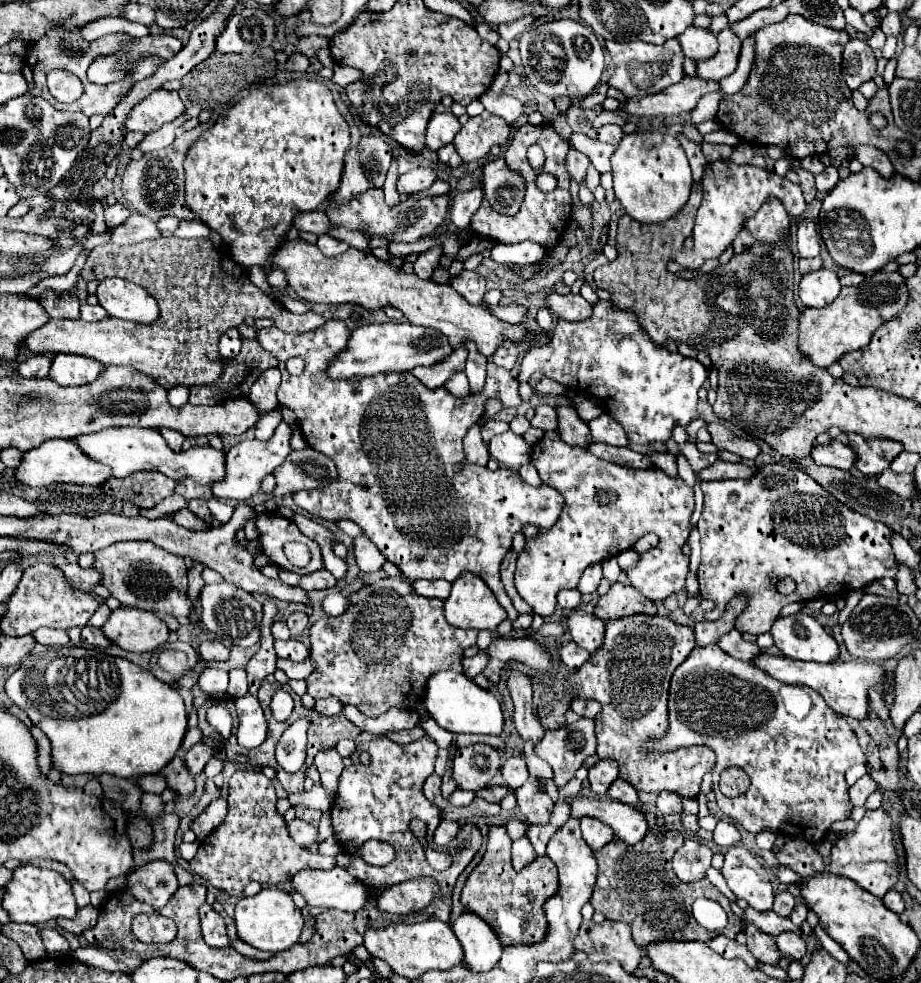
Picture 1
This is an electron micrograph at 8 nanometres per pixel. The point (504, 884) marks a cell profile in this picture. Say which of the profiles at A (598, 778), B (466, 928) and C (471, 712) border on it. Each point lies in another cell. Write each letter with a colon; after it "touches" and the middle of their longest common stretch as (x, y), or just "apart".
A: apart
B: touches (487, 923)
C: apart

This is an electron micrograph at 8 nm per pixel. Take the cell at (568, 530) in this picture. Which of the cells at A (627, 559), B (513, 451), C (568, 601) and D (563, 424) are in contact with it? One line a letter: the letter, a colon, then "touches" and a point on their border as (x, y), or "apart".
A: touches (633, 565)
B: touches (530, 453)
C: touches (561, 591)
D: touches (567, 442)

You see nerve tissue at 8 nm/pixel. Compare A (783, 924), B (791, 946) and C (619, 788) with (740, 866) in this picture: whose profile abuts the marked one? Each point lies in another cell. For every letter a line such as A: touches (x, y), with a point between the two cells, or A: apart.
A: touches (759, 910)
B: apart
C: apart

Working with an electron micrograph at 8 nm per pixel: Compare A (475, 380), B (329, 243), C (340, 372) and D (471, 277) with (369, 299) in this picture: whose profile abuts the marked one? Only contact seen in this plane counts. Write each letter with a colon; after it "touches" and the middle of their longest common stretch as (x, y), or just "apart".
A: touches (476, 348)
B: touches (330, 256)
C: touches (432, 328)
D: touches (463, 296)

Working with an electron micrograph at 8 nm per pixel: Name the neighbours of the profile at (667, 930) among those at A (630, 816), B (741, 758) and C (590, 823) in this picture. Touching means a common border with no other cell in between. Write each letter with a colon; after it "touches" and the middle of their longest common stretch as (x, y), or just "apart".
A: touches (631, 844)
B: apart
C: touches (604, 845)

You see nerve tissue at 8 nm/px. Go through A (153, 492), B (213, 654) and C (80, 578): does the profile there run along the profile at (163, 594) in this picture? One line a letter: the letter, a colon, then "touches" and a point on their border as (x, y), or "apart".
A: apart
B: apart
C: touches (98, 572)

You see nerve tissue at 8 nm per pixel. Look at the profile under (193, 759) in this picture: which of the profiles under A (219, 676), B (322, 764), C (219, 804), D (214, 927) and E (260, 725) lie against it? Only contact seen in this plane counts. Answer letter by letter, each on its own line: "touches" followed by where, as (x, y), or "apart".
A: apart
B: apart
C: apart
D: apart
E: apart

